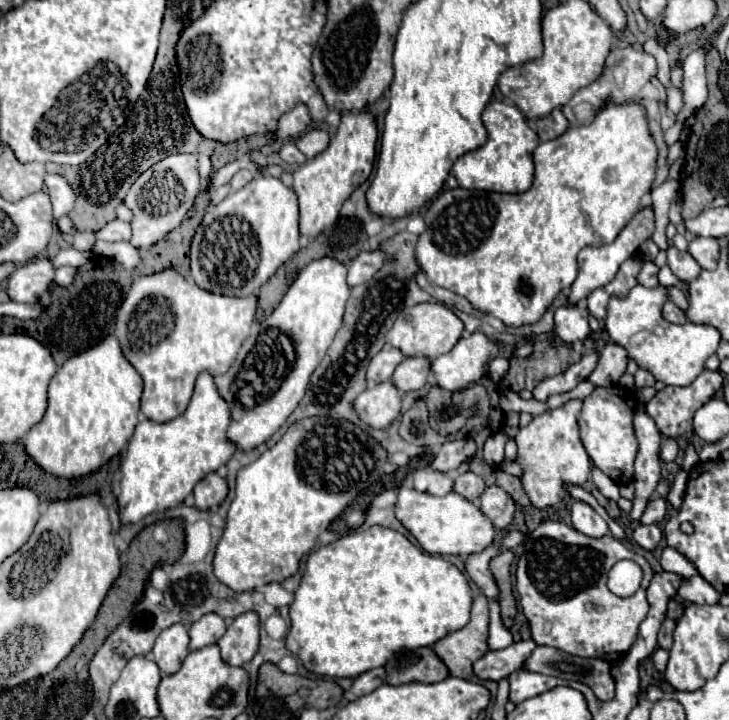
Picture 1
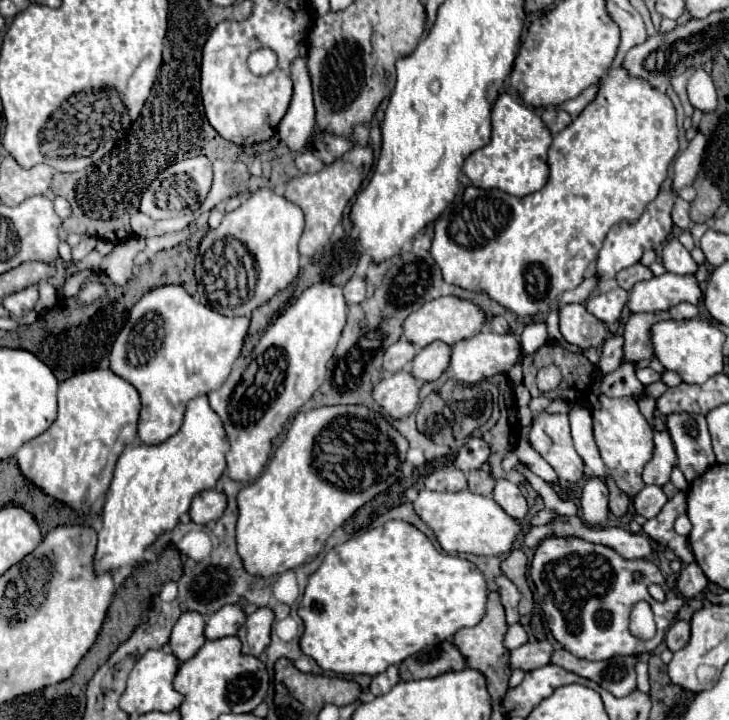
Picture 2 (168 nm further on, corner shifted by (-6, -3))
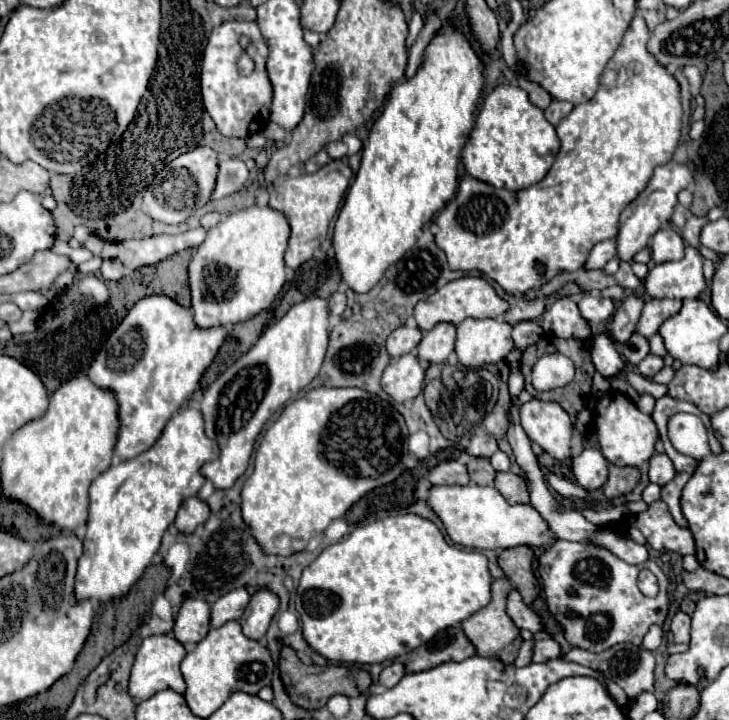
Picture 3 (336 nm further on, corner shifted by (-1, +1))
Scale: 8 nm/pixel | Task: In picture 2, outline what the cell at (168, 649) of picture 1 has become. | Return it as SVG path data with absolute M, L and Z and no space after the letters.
M187 611L183 613L171 633L169 639L169 649L179 661L191 659L207 641L205 639L205 619L197 611Z

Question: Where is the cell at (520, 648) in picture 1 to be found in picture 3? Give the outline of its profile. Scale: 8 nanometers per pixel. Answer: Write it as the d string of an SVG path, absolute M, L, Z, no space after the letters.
M545 638L542 641L534 641L534 651L532 651L532 663L544 663L550 659L560 657L560 647L553 638Z

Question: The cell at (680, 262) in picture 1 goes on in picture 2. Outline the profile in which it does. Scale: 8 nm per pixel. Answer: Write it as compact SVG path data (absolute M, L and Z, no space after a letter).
M675 237L665 243L663 253L661 253L661 261L669 273L677 273L677 275L697 273L697 263L693 261L689 251Z

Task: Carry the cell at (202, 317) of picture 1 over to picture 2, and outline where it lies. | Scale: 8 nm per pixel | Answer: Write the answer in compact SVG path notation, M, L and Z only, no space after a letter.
M165 285L145 293L131 309L129 321L131 323L125 323L113 343L109 369L139 391L141 413L137 437L141 439L141 443L163 443L165 439L169 439L169 435L175 435L179 431L187 401L199 395L207 395L209 391L221 387L229 377L235 359L241 355L249 317L223 317L217 311L197 303L181 285Z

